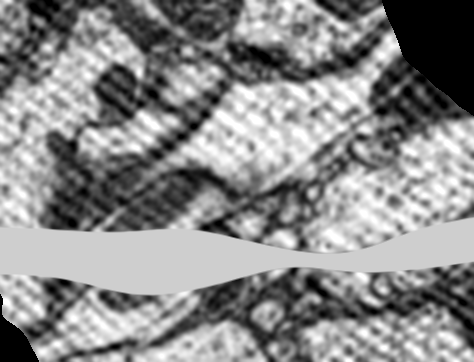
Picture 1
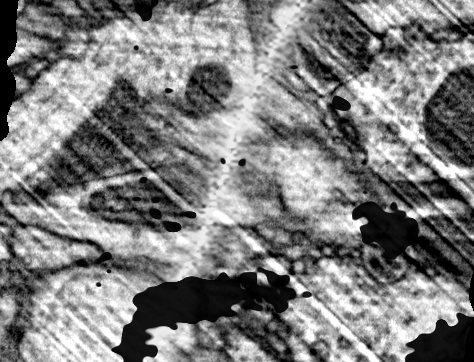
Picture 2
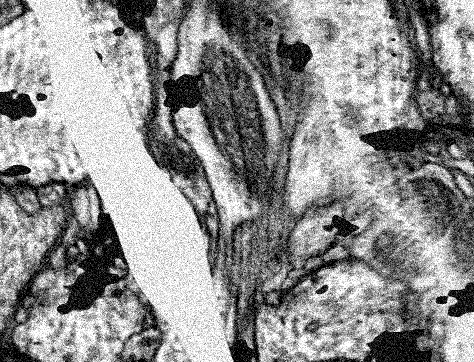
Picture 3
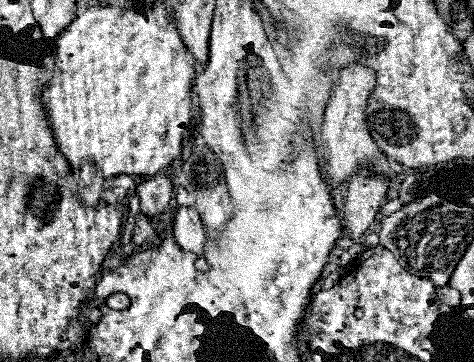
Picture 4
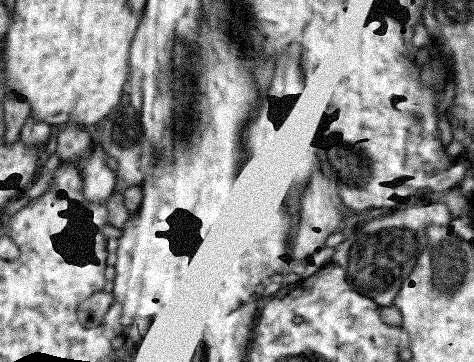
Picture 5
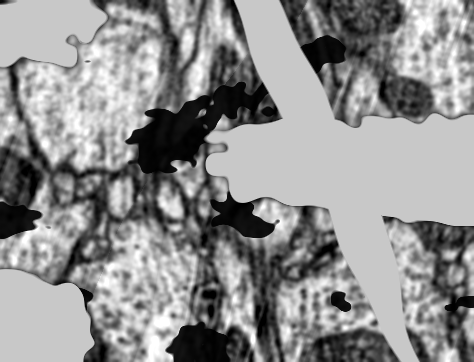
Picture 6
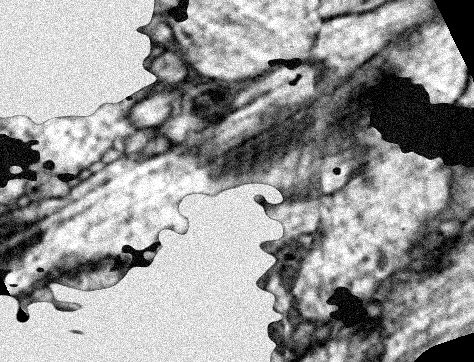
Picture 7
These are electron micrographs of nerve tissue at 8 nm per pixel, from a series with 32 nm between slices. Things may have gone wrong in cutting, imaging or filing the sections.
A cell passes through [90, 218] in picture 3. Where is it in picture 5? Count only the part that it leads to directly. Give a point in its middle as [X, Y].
[73, 141]

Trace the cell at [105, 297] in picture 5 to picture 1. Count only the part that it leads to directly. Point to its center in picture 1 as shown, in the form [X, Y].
[379, 151]

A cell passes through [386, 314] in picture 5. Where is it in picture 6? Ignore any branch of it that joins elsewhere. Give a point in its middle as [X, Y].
[455, 275]

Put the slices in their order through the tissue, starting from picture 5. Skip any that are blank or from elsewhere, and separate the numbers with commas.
5, 7, 1, 4, 2, 6, 3

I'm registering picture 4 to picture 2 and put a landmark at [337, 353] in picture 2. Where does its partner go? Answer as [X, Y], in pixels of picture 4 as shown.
[119, 318]

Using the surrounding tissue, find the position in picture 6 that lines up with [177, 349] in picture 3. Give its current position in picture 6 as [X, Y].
[235, 303]

